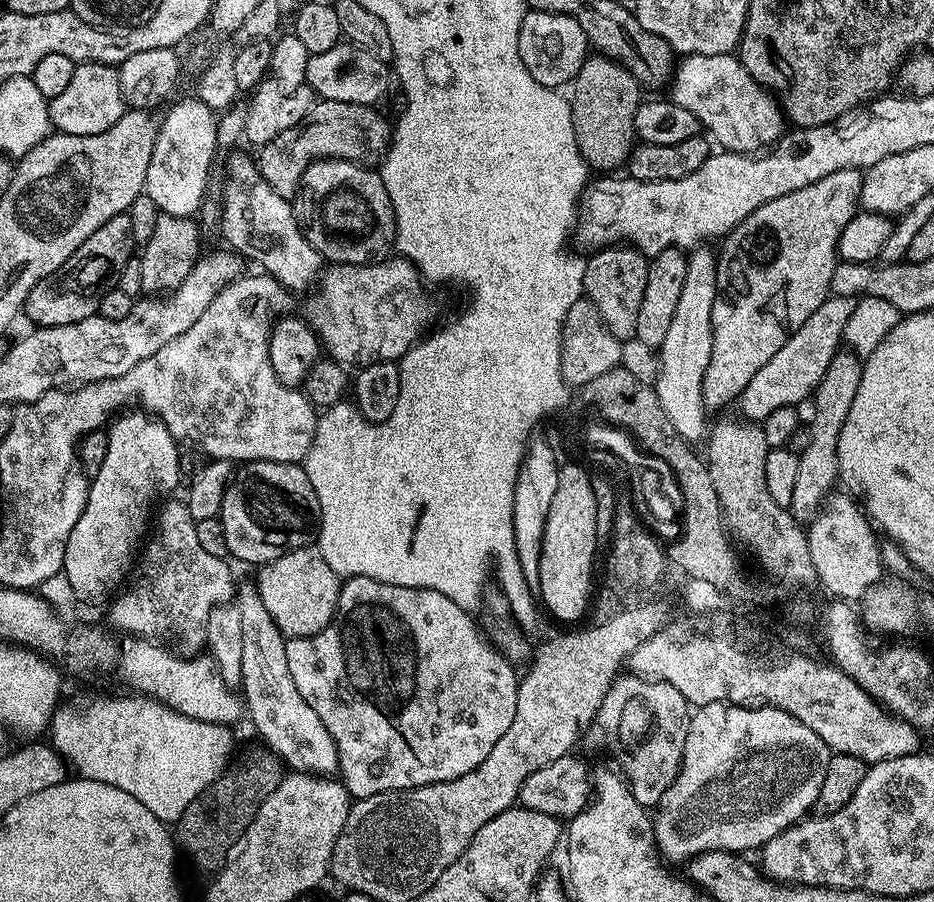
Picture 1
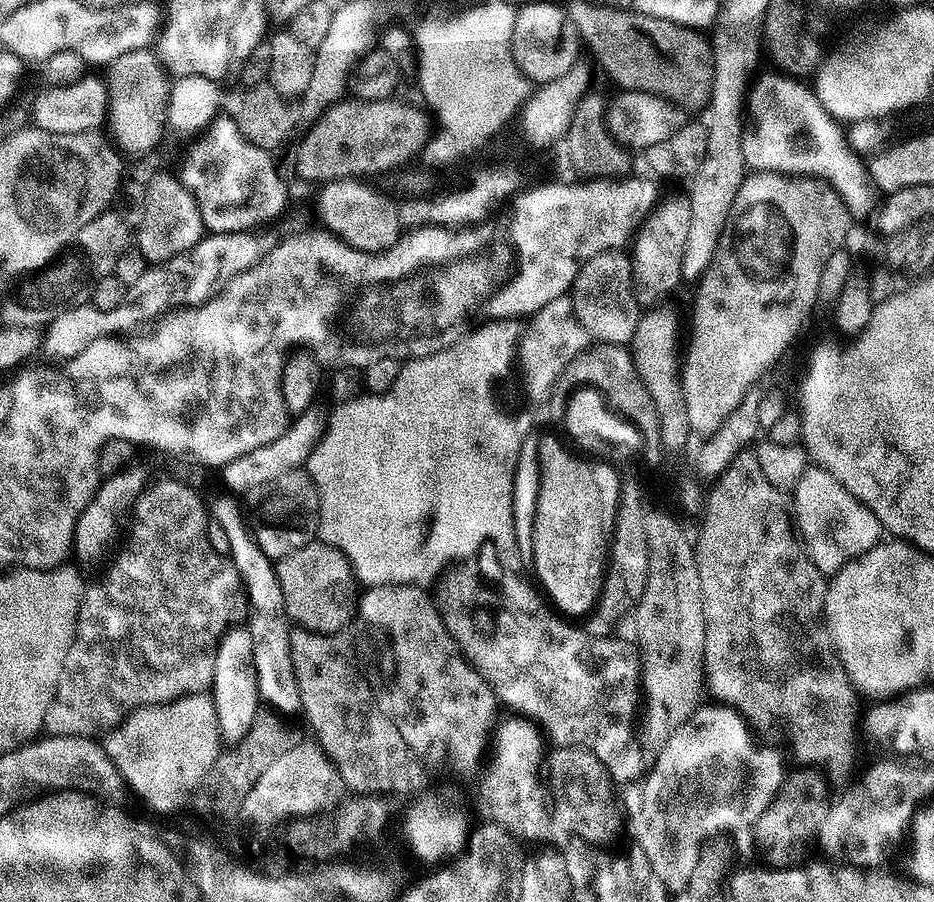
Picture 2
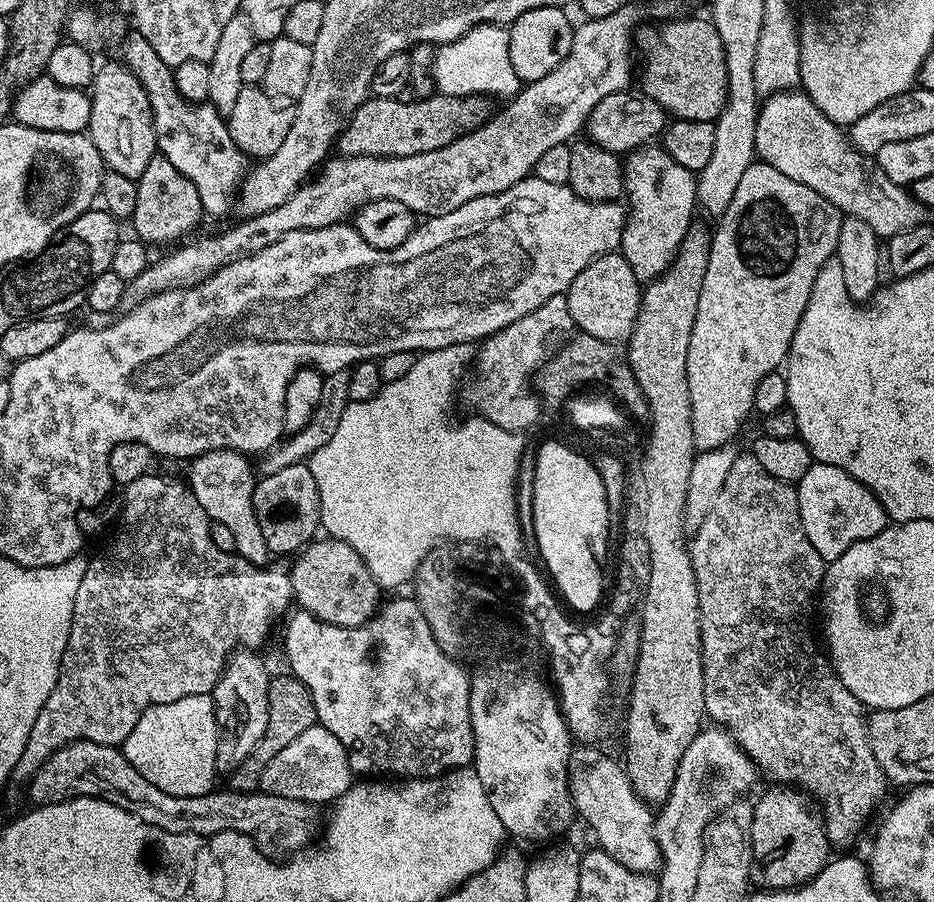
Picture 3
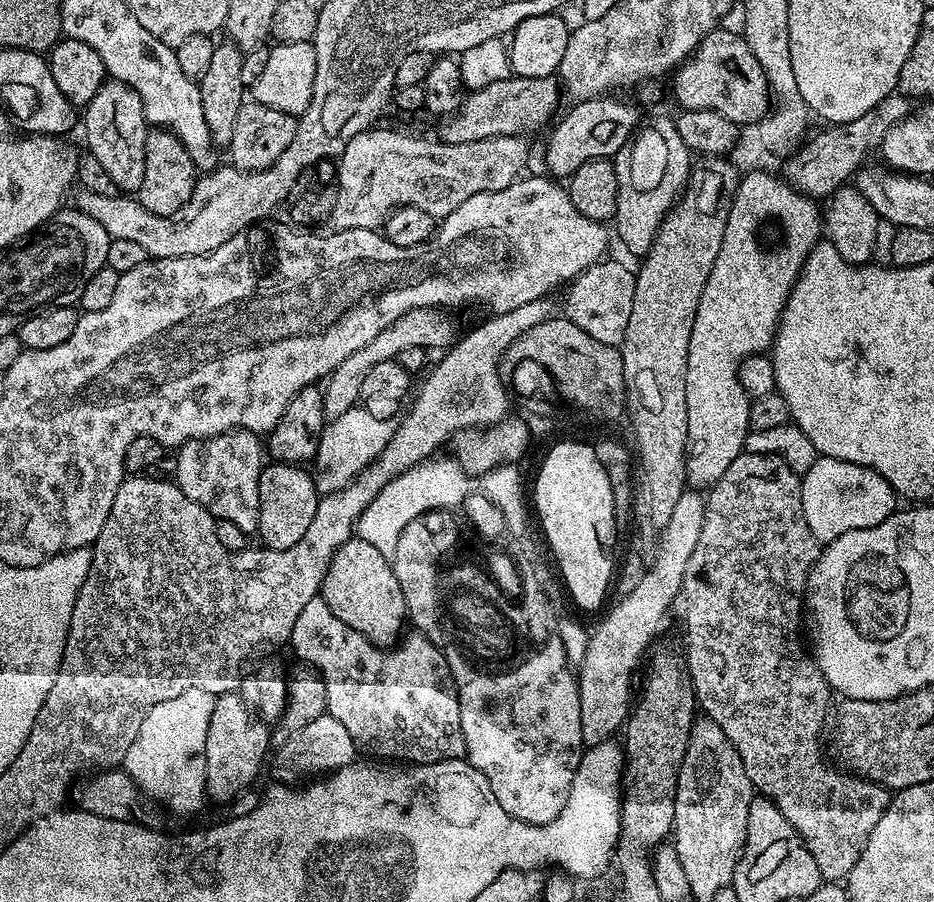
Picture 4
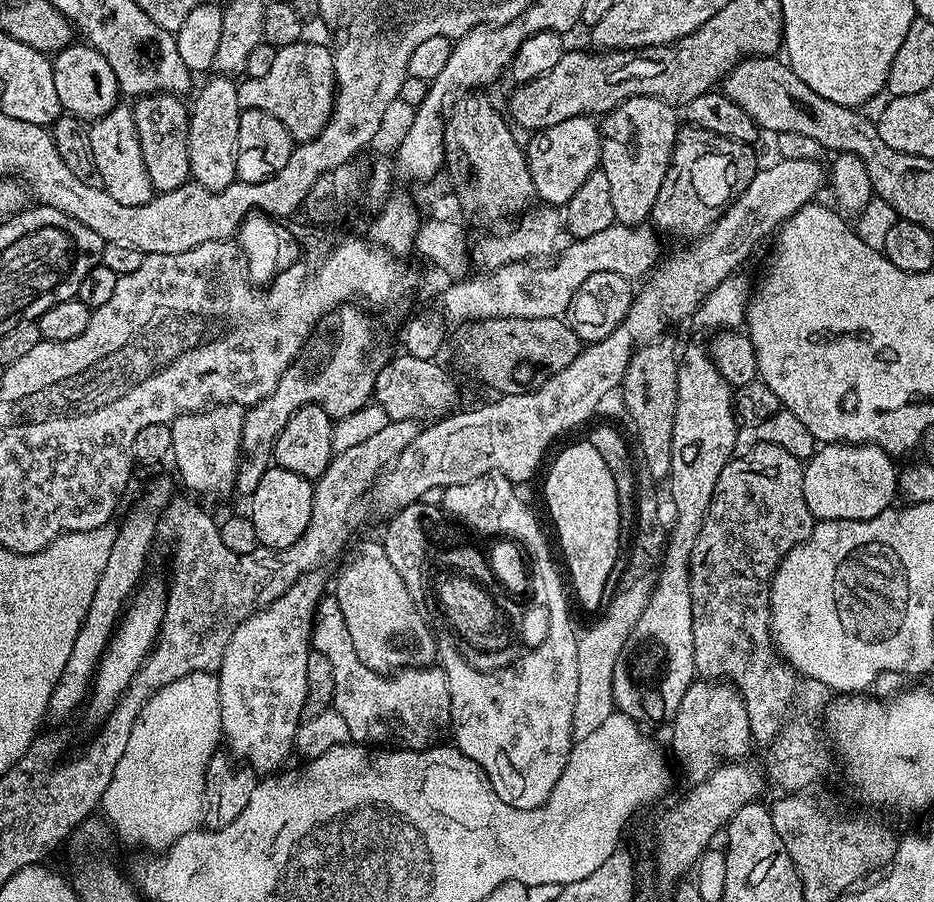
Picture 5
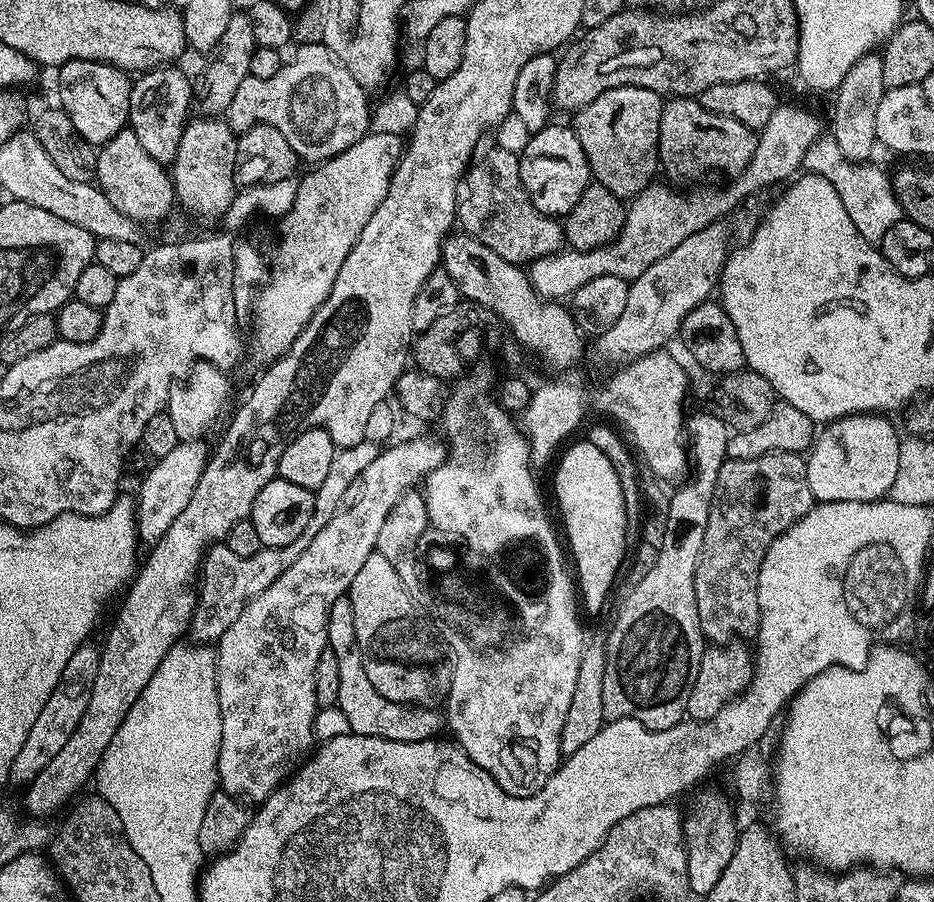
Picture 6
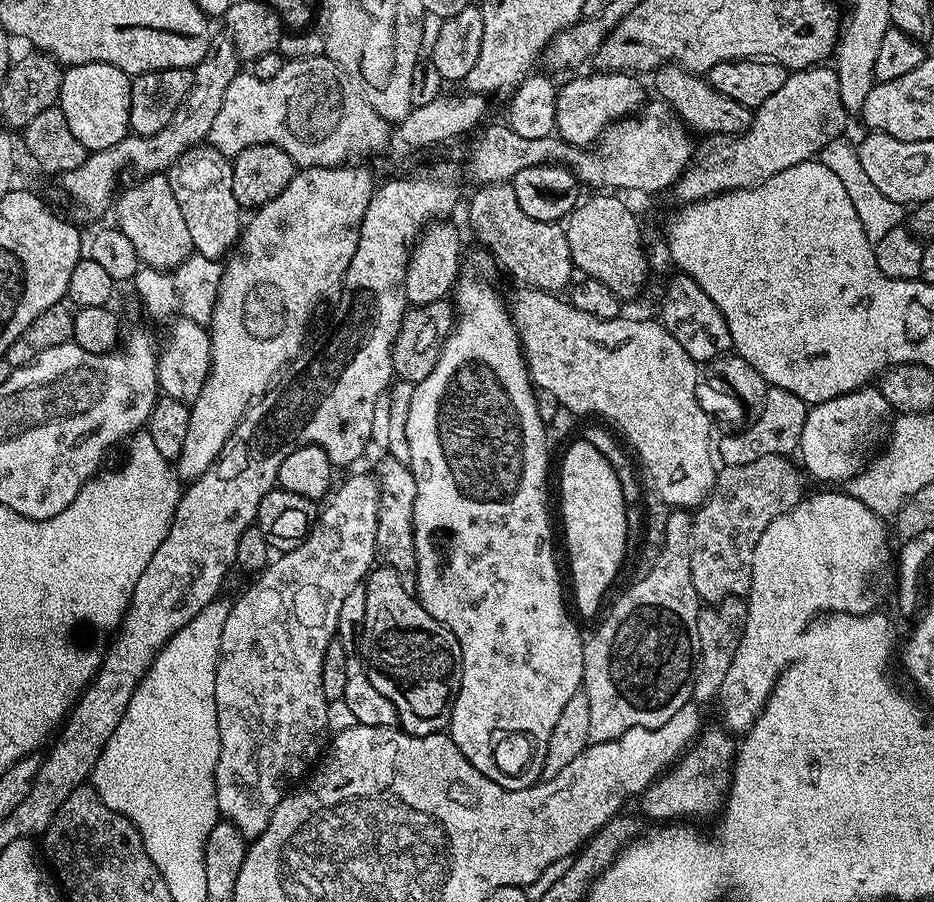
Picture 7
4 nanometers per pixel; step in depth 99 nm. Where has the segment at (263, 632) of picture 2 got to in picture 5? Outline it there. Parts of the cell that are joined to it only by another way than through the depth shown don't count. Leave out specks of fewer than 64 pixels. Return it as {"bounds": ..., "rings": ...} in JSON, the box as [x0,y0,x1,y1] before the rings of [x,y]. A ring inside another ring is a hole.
{"bounds":[171,404,246,496],"rings":[[[243,404],[209,406],[202,412],[184,412],[172,419],[171,463],[176,463],[180,480],[192,492],[216,496],[236,483],[242,453],[242,422],[246,408]]]}

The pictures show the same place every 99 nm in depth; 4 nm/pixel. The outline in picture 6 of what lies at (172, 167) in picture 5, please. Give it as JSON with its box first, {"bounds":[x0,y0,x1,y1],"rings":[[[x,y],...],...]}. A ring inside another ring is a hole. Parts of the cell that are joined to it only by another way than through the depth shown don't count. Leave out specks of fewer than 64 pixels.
{"bounds":[128,66,194,166],"rings":[[[161,66],[139,73],[132,80],[130,90],[128,127],[146,149],[146,154],[165,166],[171,165],[178,154],[178,142],[182,142],[184,128],[190,119],[188,111],[194,108],[193,77],[191,80],[182,69],[176,67],[180,66]]]}

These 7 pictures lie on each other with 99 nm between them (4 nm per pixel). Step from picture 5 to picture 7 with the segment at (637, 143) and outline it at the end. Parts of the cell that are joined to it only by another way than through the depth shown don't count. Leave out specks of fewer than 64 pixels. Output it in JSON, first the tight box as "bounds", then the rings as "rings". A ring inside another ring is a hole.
{"bounds":[555,70,646,146],"rings":[[[599,70],[593,73],[593,76],[576,76],[556,90],[555,135],[573,146],[595,145],[608,125],[639,113],[646,100],[644,88],[635,75]]]}

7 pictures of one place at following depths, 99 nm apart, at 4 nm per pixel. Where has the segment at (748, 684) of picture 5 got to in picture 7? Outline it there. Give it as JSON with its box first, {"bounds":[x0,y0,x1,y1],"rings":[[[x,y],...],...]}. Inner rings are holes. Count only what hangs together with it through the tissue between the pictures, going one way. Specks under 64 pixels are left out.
{"bounds":[690,456,802,605],"rings":[[[767,456],[758,458],[758,462],[746,462],[746,466],[726,464],[717,471],[712,493],[699,508],[695,509],[692,518],[690,578],[694,582],[694,590],[705,605],[721,604],[728,596],[747,597],[754,579],[752,574],[754,550],[760,547],[762,530],[766,530],[766,526],[770,526],[774,518],[786,514],[802,499],[801,473],[797,465],[795,463],[792,465],[790,461],[788,456]]]}

